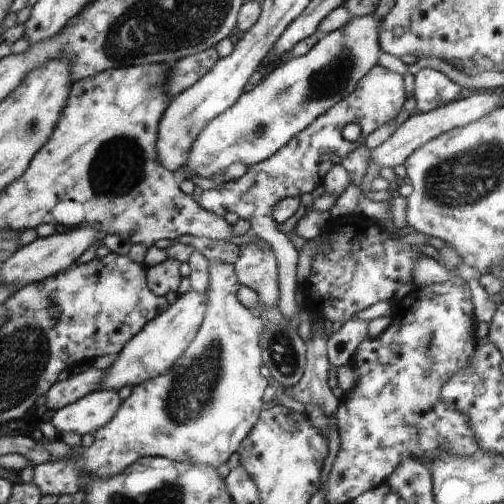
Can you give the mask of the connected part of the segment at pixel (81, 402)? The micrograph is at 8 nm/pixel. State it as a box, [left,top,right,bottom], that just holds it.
[51,390,122,436]

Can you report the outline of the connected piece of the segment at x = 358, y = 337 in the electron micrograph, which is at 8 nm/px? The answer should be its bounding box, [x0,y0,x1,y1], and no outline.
[327,320,368,366]

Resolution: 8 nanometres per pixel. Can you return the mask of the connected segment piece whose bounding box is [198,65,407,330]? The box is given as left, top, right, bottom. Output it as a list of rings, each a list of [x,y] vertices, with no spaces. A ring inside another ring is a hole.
[[[379,65],[373,66],[346,98],[315,118],[310,126],[296,134],[271,158],[249,166],[242,177],[223,182],[220,188],[204,190],[200,195],[198,204],[202,209],[222,217],[227,212],[234,212],[238,218],[244,218],[250,224],[253,235],[267,242],[274,251],[279,272],[278,308],[296,330],[301,324],[300,307],[297,306],[294,296],[298,286],[296,281],[298,249],[286,235],[283,235],[277,224],[275,225],[272,209],[287,196],[301,197],[302,194],[316,190],[323,184],[332,164],[341,164],[348,154],[364,145],[364,139],[376,128],[396,118],[406,102],[406,88],[402,75]],[[353,123],[360,126],[361,135],[360,140],[350,142],[342,136],[342,130]]]

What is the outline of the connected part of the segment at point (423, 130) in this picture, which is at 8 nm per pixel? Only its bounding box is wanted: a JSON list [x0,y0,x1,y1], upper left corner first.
[370,90,503,170]

